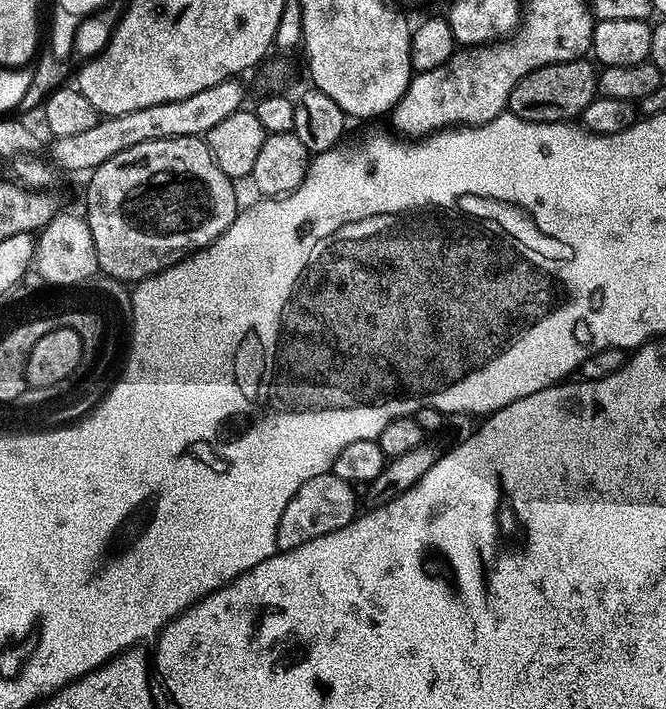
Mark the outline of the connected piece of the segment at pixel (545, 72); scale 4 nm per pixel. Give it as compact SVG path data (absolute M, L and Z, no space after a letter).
M591 59L558 62L526 74L526 78L522 78L518 86L514 86L508 99L507 111L513 116L534 122L558 122L559 120L572 122L583 117L586 106L590 106L590 102L596 99L597 95L598 68Z

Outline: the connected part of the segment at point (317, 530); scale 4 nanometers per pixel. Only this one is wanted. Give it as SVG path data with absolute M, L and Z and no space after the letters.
M323 472L318 478L310 478L290 498L286 510L282 510L282 522L278 522L278 538L276 547L287 550L294 546L302 546L302 542L310 542L314 538L322 538L322 534L330 534L334 530L342 530L358 515L356 508L357 489L351 483L338 478L331 472Z

